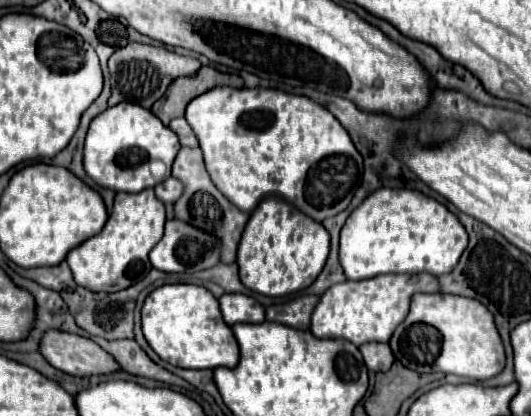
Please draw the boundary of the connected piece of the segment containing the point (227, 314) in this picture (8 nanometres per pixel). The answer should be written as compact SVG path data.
M224 293L220 297L220 311L228 325L264 321L264 307L254 297L242 293Z

